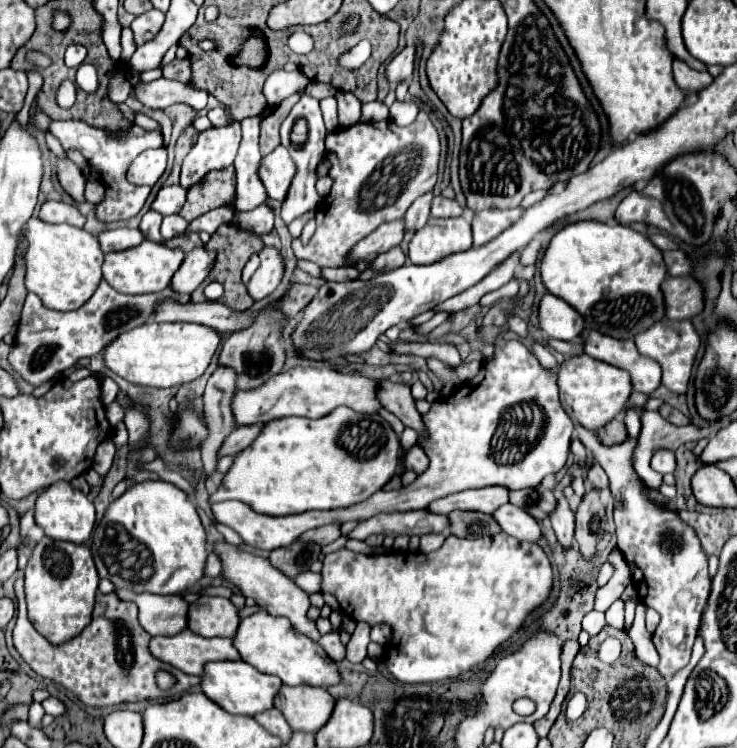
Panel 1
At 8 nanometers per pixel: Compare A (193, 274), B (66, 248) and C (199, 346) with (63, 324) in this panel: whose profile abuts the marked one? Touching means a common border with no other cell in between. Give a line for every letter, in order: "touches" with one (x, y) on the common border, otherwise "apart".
A: touches (179, 292)
B: touches (57, 309)
C: touches (124, 332)

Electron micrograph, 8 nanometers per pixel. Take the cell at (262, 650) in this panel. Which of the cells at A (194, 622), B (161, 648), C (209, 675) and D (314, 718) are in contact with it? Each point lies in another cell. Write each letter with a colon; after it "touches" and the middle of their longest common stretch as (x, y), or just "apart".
A: touches (236, 628)
B: touches (235, 648)
C: touches (261, 671)
D: touches (305, 686)

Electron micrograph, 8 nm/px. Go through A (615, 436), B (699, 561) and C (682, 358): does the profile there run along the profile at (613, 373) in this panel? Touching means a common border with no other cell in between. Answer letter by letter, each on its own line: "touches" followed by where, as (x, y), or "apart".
A: touches (608, 422)
B: touches (584, 426)
C: apart

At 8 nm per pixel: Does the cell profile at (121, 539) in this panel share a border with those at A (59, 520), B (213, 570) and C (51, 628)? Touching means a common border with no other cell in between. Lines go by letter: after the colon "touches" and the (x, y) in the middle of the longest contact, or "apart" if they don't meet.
A: touches (92, 531)
B: touches (205, 563)
C: touches (93, 561)

